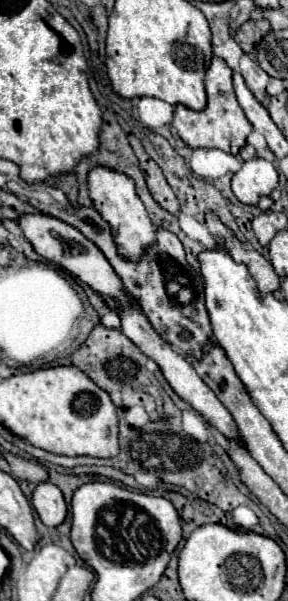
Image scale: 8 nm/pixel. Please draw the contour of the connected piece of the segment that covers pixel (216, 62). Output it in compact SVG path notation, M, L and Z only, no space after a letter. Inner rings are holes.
M212 56L212 64L206 70L206 94L208 94L208 104L202 112L190 110L190 108L176 108L174 110L174 128L176 134L188 144L190 148L220 148L230 154L238 154L238 150L246 144L246 136L252 132L252 124L248 124L248 118L244 116L236 94L232 92L232 70L228 64Z

